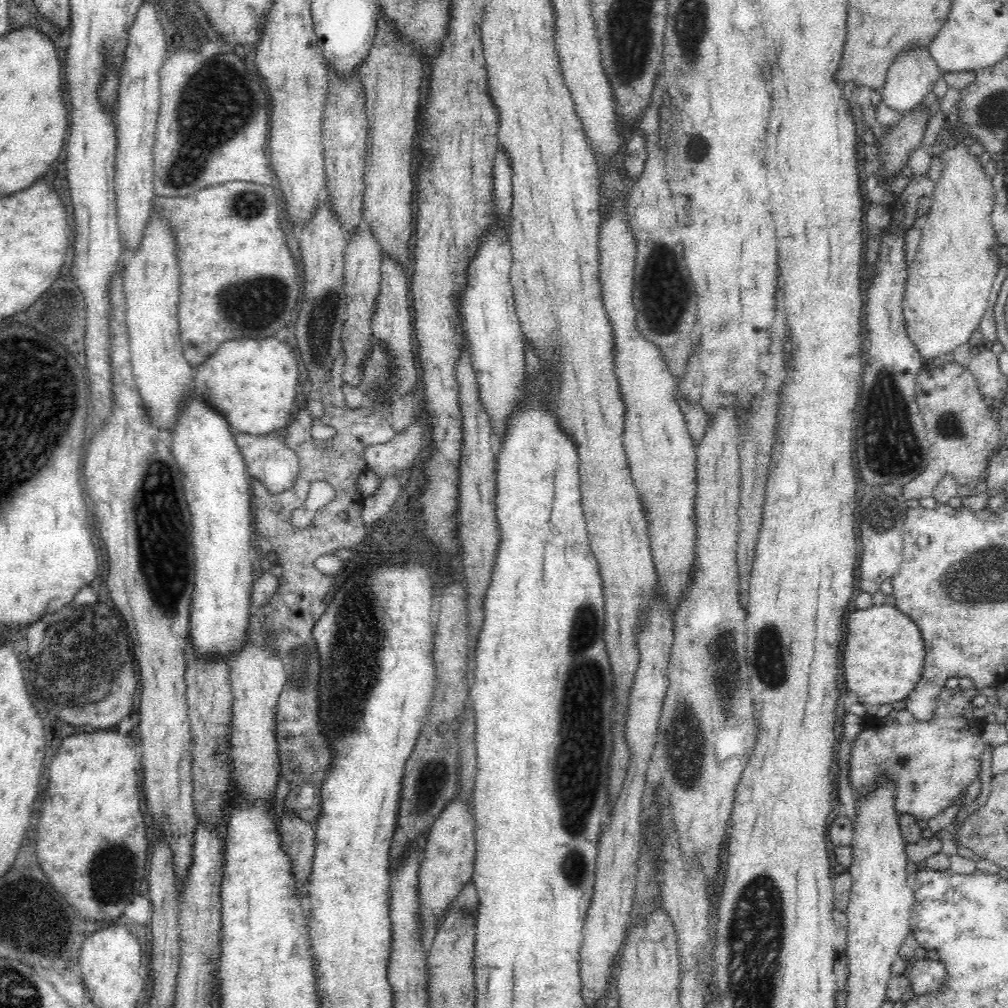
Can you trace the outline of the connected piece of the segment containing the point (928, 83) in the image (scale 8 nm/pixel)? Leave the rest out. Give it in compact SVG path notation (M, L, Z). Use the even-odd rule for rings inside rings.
M918 45L912 50L902 50L889 66L885 83L880 90L882 101L897 112L914 108L932 91L940 77L941 70L936 61L930 56L929 47Z

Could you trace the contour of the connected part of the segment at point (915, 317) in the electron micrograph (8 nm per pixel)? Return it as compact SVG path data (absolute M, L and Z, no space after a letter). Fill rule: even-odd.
M958 122L958 127L954 132L950 132L954 128L949 128L948 125L944 125L941 131L937 134L937 139L930 147L926 147L926 150L932 155L937 156L938 159L944 161L944 168L938 177L937 183L935 184L933 195L931 200L933 201L932 206L927 214L927 223L921 230L921 239L917 247L916 254L912 260L912 263L908 267L908 276L906 278L905 284L905 294L903 298L903 313L905 316L907 335L910 337L910 341L916 346L916 350L920 353L922 360L926 363L932 361L932 359L942 356L944 354L952 353L957 346L962 346L968 342L968 339L972 336L972 333L976 328L979 328L980 321L984 312L990 308L990 292L992 292L992 283L998 274L998 269L1001 266L1000 258L997 255L998 239L996 239L996 231L992 226L991 212L994 208L994 198L996 198L996 193L994 193L994 187L992 187L992 179L984 173L984 166L979 162L979 158L976 155L970 153L970 147L966 146L964 138L970 136L968 133L968 127L960 127Z

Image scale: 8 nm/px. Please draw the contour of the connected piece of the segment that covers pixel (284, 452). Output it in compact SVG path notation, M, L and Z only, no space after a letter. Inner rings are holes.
M233 433L235 443L242 453L247 473L257 481L259 489L279 496L288 494L299 472L298 455L283 441L282 433L265 436L252 436L243 433Z

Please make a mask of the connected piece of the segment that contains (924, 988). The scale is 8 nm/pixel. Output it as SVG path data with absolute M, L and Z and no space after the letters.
M915 958L906 970L915 995L932 994L944 986L944 963L928 958Z

